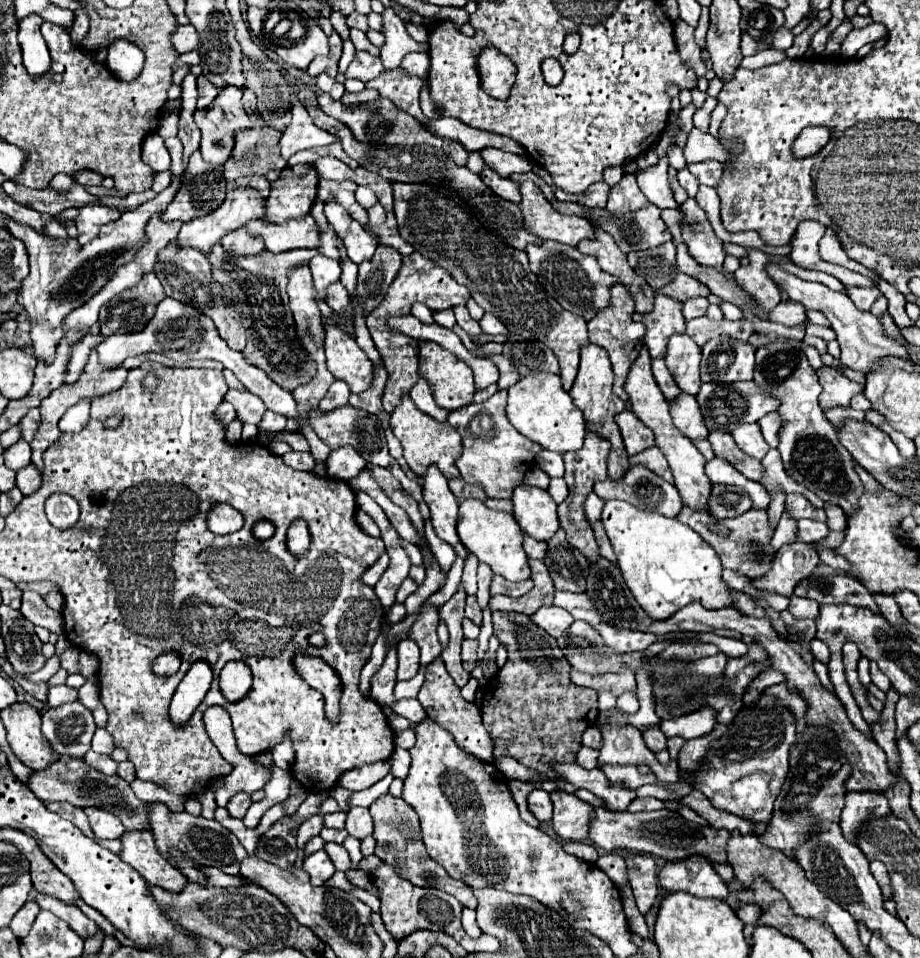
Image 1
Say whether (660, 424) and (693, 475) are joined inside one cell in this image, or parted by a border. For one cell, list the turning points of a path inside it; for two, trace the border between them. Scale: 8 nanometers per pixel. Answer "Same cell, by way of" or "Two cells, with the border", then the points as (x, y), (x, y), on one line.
Same cell, by way of (679, 446)

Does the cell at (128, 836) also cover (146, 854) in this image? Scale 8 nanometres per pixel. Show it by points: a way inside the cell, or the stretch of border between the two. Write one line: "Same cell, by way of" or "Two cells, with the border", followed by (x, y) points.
Same cell, by way of (138, 854)

